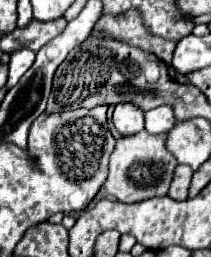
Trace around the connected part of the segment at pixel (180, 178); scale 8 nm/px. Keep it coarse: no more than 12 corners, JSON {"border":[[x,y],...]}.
{"border":[[177,166],[169,198],[187,196],[193,170]]}

